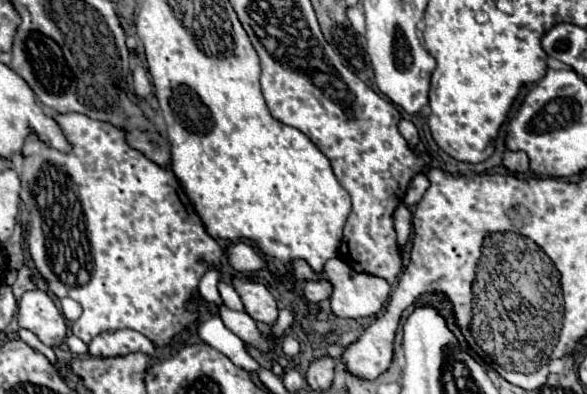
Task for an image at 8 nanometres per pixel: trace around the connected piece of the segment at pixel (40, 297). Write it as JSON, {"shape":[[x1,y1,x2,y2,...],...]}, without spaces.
{"shape":[[24,292,18,304,18,324,34,332,46,346,60,346,66,340,66,320,46,292]]}

